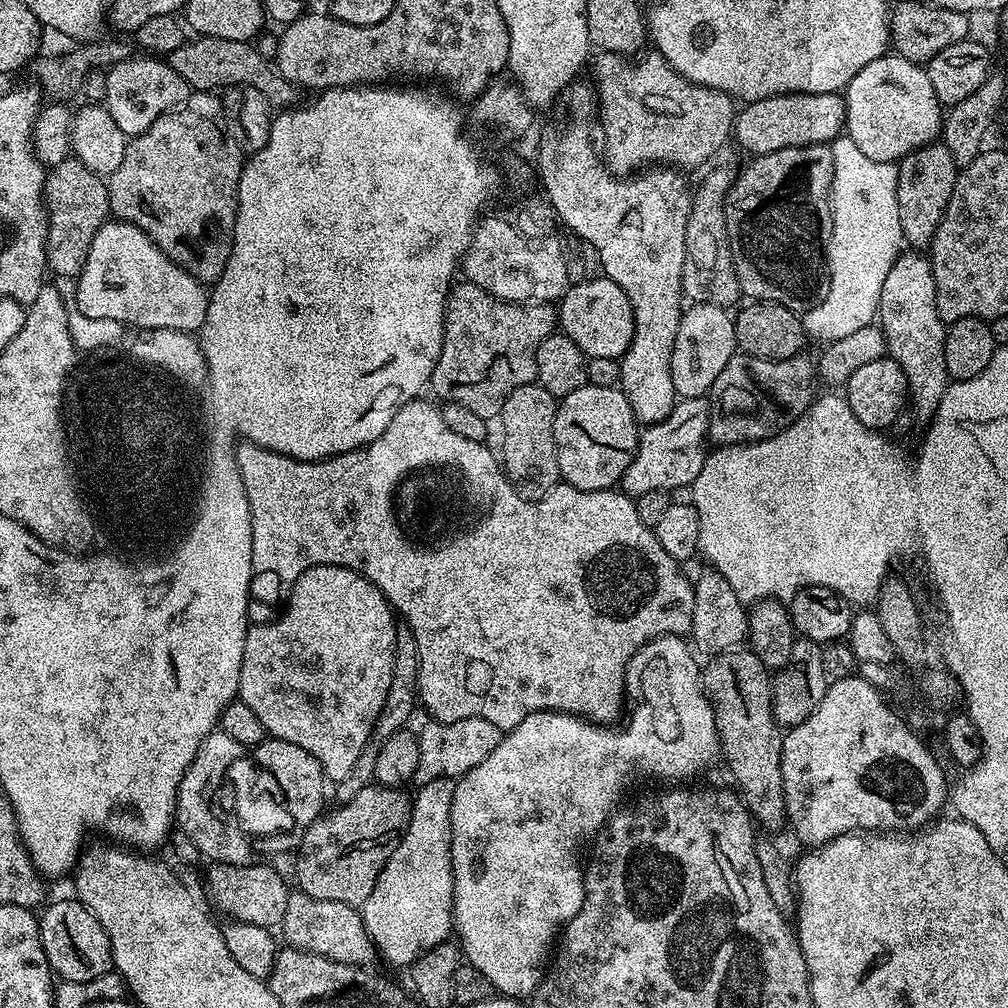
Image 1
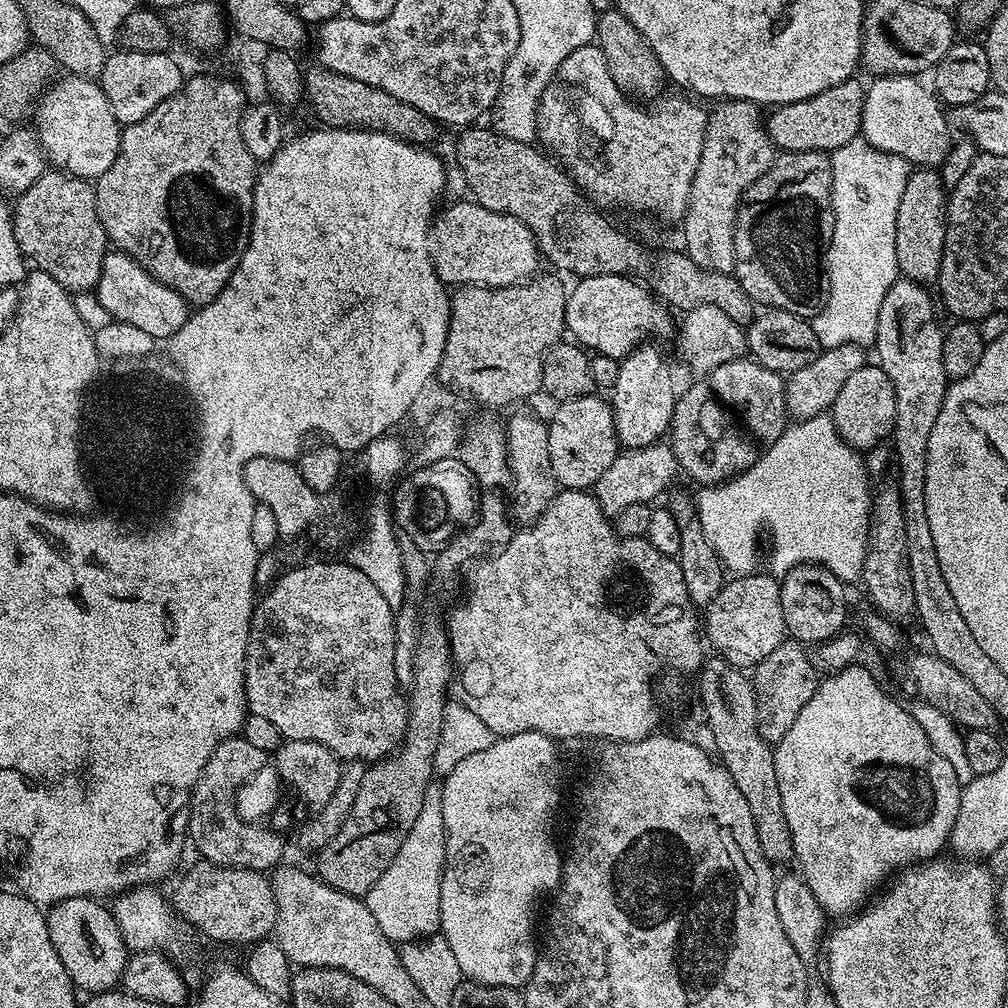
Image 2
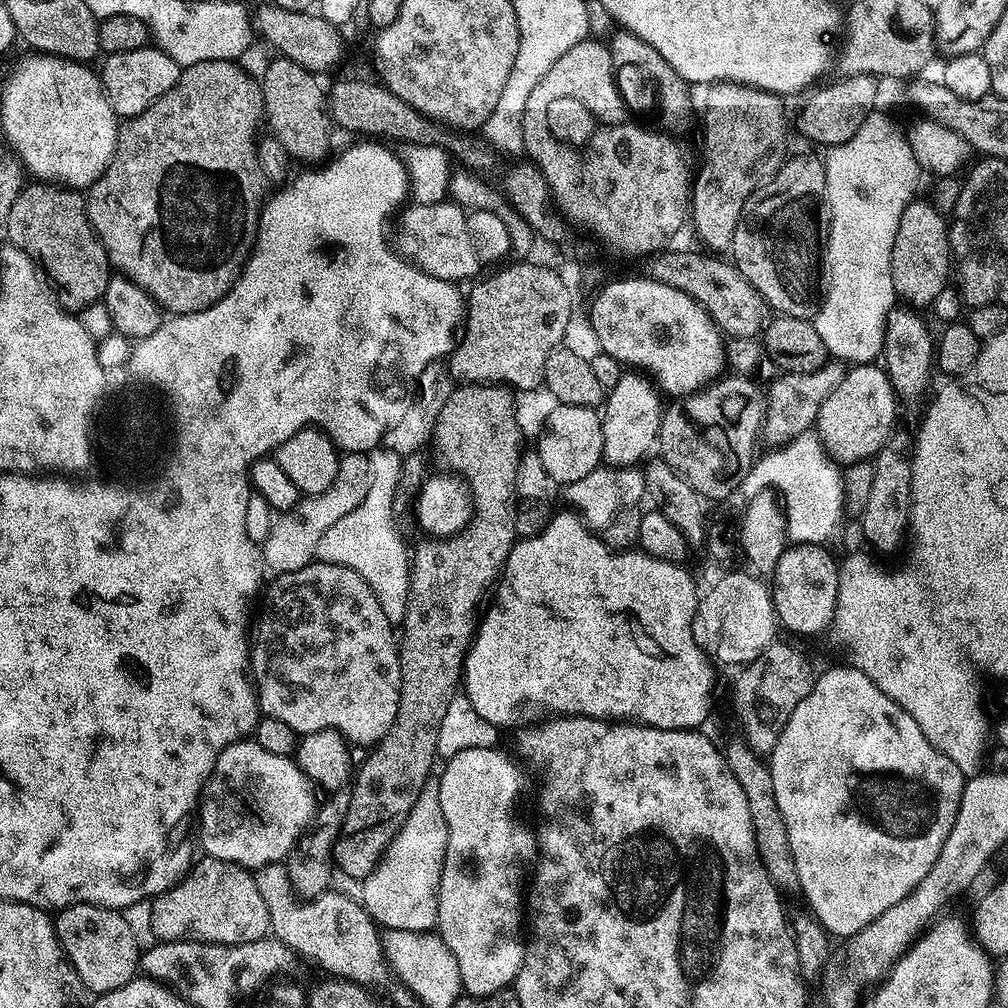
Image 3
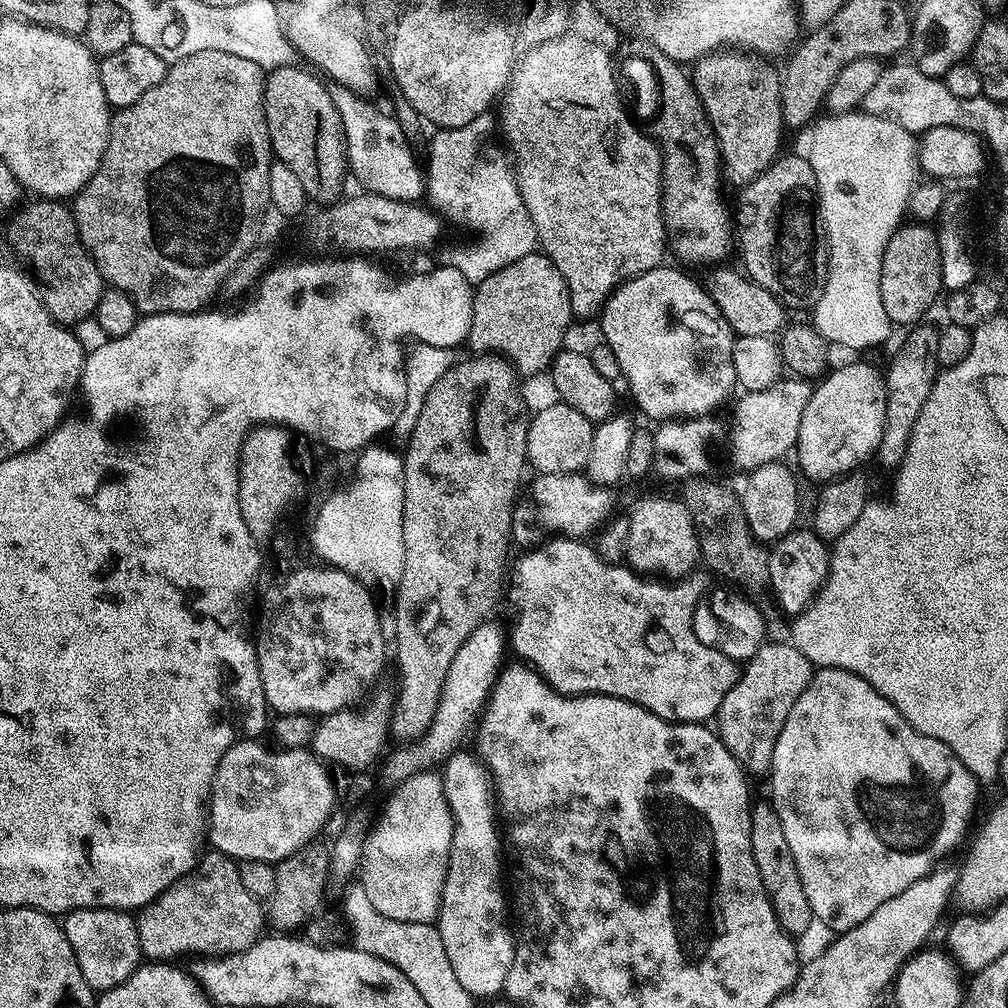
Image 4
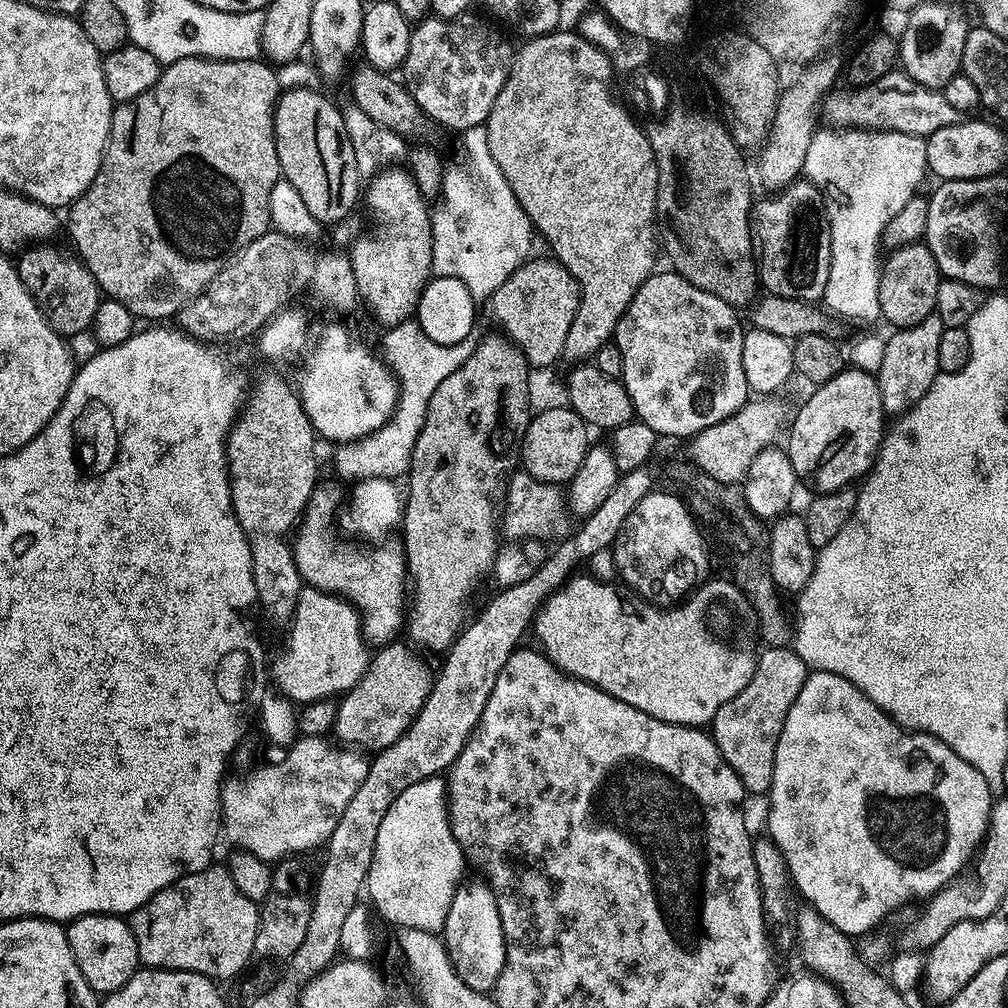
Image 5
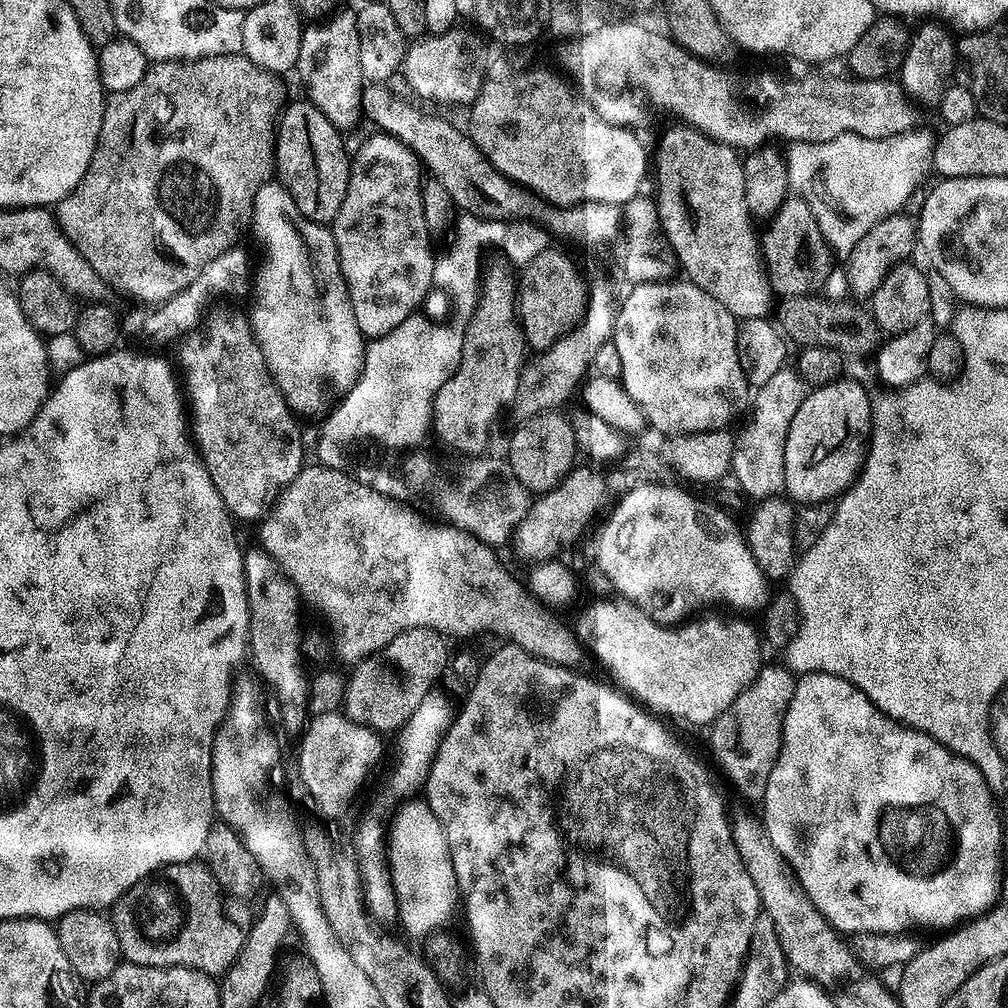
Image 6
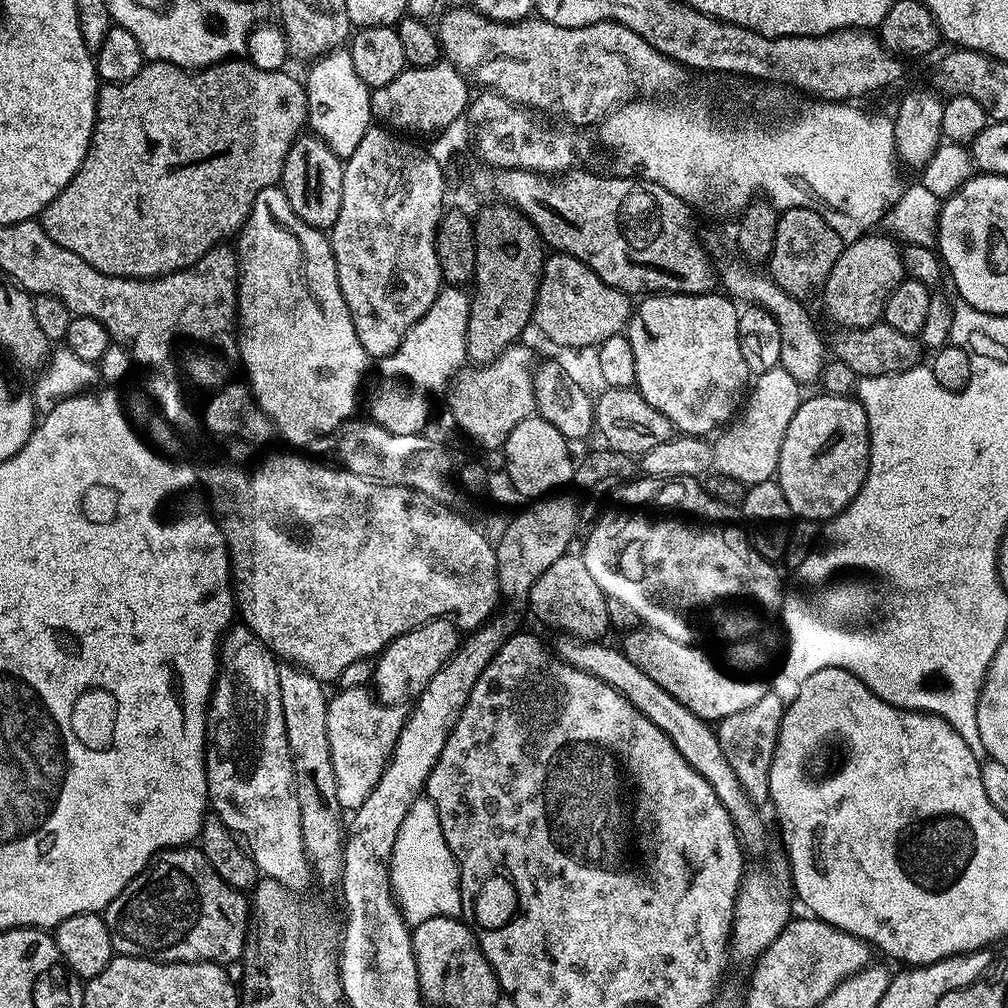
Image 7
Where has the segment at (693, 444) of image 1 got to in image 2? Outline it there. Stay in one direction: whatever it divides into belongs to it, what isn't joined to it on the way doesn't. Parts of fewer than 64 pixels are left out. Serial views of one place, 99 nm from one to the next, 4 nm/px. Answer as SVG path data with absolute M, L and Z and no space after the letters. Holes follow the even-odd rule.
M657 442L645 448L630 448L617 455L610 470L606 470L602 478L598 478L594 495L605 516L614 518L619 512L626 510L626 506L652 504L655 496L662 495L664 488L671 484L676 472L678 473L676 453L667 443Z

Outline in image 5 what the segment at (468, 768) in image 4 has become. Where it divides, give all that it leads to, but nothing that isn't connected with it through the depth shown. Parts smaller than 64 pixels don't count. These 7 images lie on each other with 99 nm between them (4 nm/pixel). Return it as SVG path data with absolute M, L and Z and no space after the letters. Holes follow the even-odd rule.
M461 883L454 894L454 902L450 902L450 914L446 914L442 939L458 978L462 978L470 990L491 993L496 987L498 974L502 972L505 946L496 900L486 884Z

